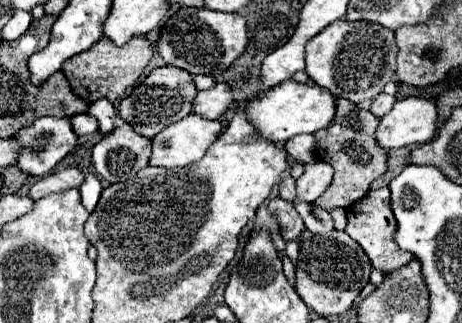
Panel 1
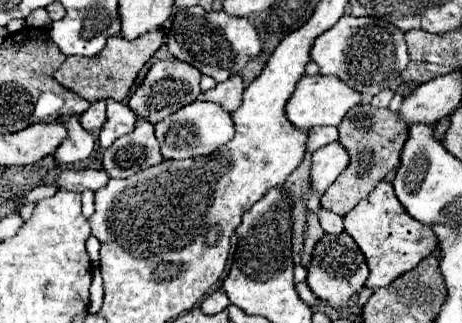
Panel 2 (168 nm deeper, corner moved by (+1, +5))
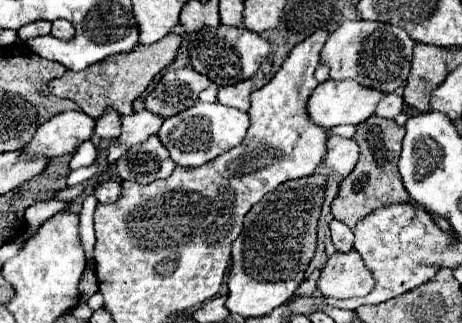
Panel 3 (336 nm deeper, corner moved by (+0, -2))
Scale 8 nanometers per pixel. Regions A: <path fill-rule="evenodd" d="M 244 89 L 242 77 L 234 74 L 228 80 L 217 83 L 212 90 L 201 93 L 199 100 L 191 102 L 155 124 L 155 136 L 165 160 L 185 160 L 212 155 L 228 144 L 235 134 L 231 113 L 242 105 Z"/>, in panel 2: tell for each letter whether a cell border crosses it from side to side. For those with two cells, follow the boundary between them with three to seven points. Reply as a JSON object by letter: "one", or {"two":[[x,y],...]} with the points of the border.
{"A":{"two":[[199,99],[219,103],[231,112]]}}

